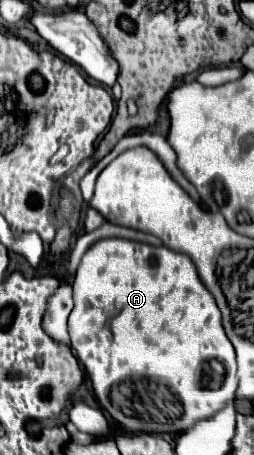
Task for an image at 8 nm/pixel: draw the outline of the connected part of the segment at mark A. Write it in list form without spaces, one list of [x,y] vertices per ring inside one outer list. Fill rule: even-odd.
[[[112,237],[112,239],[100,239],[96,241],[88,251],[86,255],[82,257],[80,265],[78,265],[78,271],[76,271],[76,279],[74,279],[74,309],[70,313],[70,319],[68,319],[68,327],[70,327],[70,337],[72,337],[72,349],[74,353],[78,355],[80,363],[84,365],[90,381],[92,381],[92,387],[94,387],[94,393],[98,397],[98,401],[104,405],[104,409],[112,415],[114,421],[118,421],[122,425],[122,429],[126,431],[132,431],[132,433],[178,433],[178,431],[186,431],[190,429],[196,421],[202,421],[202,419],[208,419],[212,417],[214,413],[218,413],[220,409],[224,409],[224,405],[228,401],[234,399],[236,395],[236,385],[238,385],[238,377],[236,377],[236,351],[234,351],[234,345],[228,341],[226,333],[224,333],[224,327],[222,327],[222,315],[220,315],[220,309],[212,297],[212,293],[202,285],[198,273],[196,273],[196,267],[194,263],[184,255],[184,253],[176,253],[172,249],[166,249],[166,247],[152,247],[152,245],[146,245],[146,243],[138,243],[138,241],[130,241],[130,239],[118,239],[118,237]],[[214,359],[218,359],[218,369],[212,367]],[[142,379],[158,379],[162,381],[176,399],[148,399],[148,397],[140,397],[136,395],[136,389],[140,391],[142,389]]]

